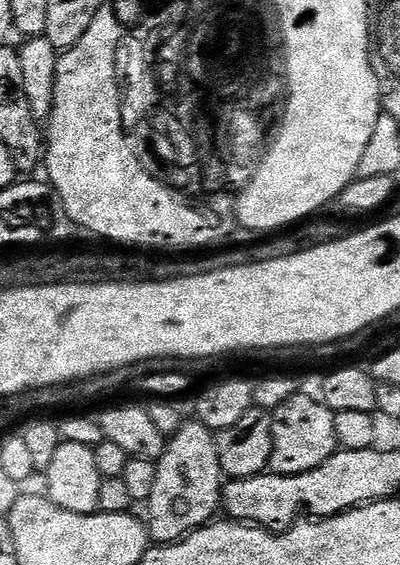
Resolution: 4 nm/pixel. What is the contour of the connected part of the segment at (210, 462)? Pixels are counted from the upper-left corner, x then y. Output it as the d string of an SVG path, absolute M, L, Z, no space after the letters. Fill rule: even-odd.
M185 420L181 429L165 444L164 454L156 462L154 492L146 502L149 538L160 545L170 545L203 529L217 516L216 512L221 512L225 484L226 478L218 459L216 433L201 421Z

